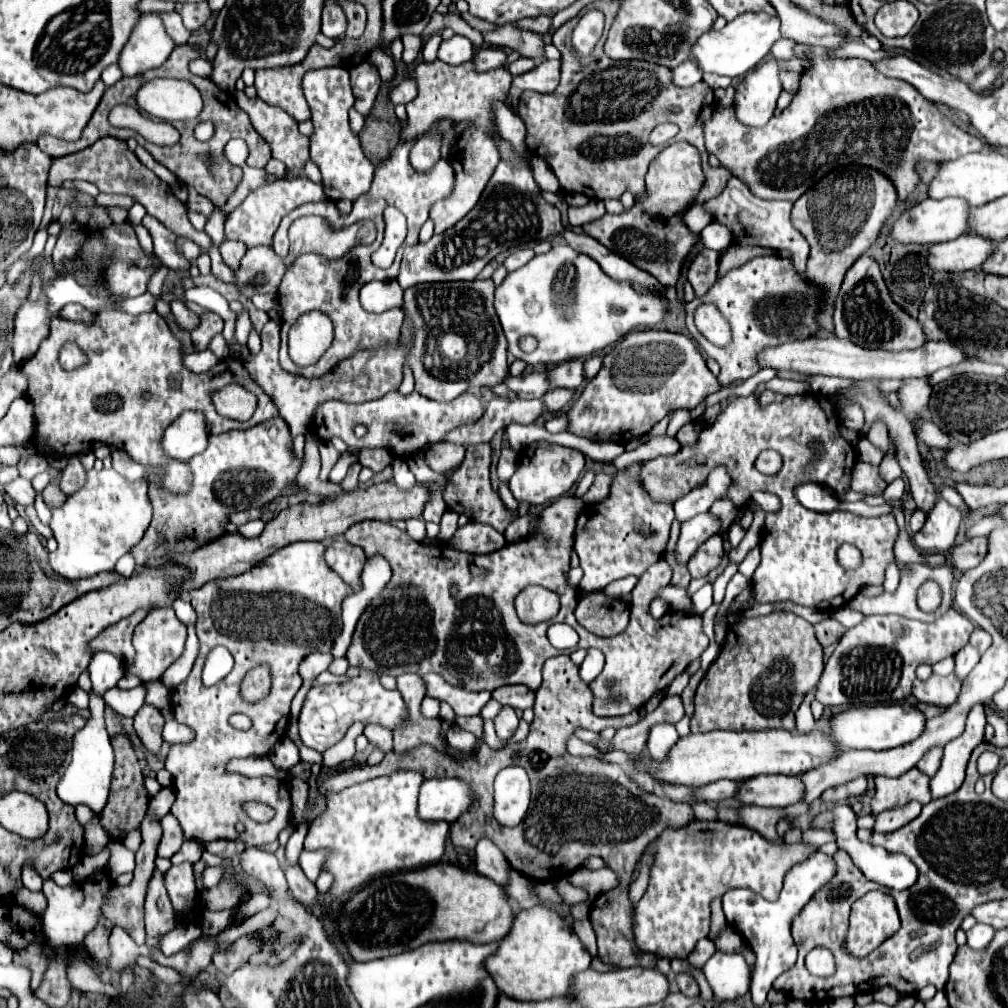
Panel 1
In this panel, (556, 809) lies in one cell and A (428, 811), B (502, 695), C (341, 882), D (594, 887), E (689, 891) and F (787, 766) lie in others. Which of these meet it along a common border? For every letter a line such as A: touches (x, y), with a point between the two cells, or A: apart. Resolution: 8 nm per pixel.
A: touches (470, 792)
B: touches (534, 699)
C: touches (378, 777)
D: touches (612, 887)
E: touches (633, 937)
F: touches (638, 785)

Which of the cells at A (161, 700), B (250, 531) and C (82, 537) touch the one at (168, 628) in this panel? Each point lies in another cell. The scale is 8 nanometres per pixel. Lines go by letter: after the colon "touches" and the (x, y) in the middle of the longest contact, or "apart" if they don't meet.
A: touches (151, 680)
B: apart
C: apart

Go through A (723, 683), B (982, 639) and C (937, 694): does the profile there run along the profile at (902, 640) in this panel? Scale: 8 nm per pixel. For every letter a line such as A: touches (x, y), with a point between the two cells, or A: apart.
A: touches (820, 677)
B: touches (971, 634)
C: touches (912, 688)

